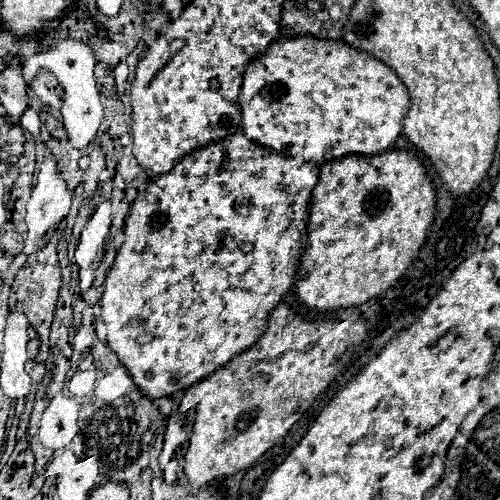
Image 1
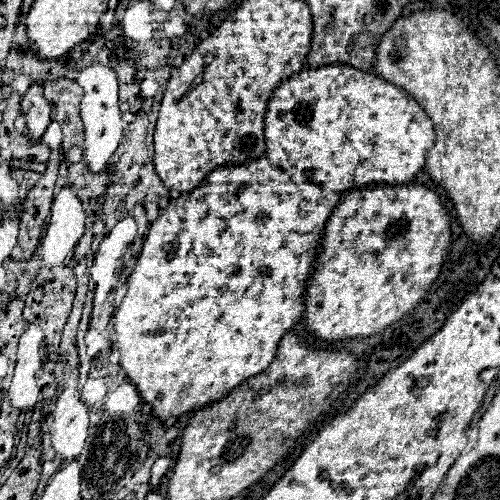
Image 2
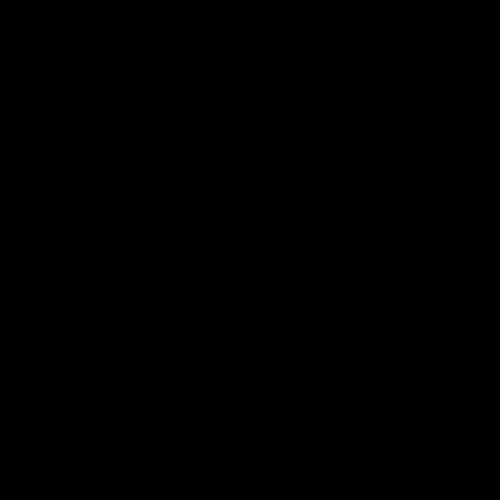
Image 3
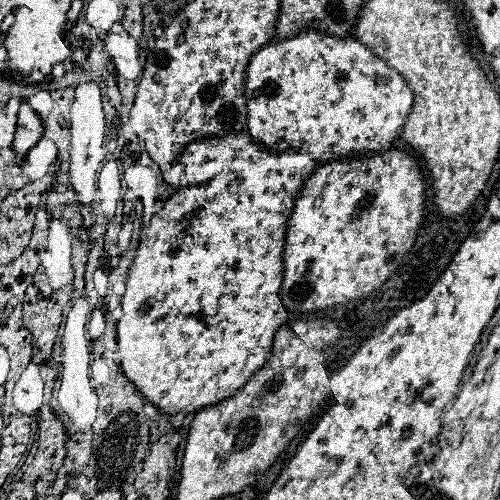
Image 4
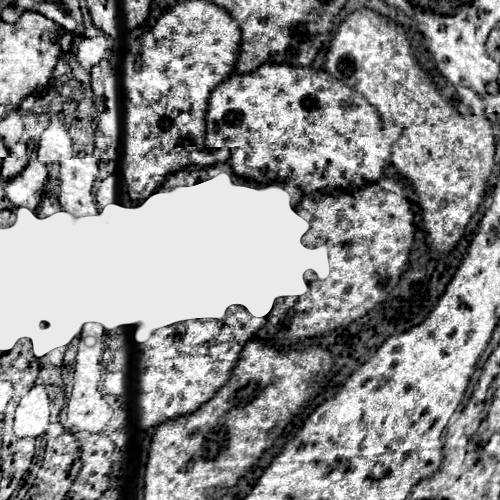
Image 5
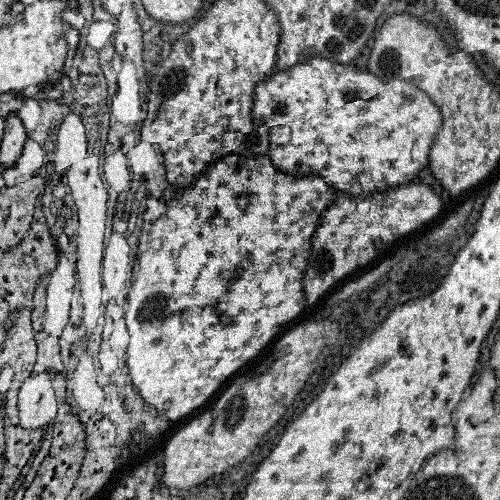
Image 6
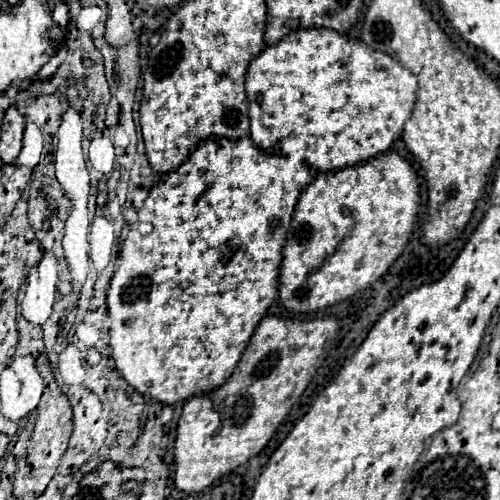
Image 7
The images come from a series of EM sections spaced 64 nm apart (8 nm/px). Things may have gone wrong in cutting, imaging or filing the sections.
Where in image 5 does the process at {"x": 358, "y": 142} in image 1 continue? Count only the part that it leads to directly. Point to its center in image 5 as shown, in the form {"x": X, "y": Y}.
{"x": 300, "y": 129}

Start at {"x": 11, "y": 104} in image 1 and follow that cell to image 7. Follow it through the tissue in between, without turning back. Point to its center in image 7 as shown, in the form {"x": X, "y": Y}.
{"x": 13, "y": 128}

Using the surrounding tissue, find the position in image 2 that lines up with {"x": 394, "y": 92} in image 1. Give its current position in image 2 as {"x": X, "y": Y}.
{"x": 420, "y": 122}

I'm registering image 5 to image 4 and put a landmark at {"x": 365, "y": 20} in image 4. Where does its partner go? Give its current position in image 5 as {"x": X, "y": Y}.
{"x": 331, "y": 46}

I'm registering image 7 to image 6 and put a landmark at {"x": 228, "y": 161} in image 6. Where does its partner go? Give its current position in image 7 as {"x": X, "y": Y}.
{"x": 210, "y": 141}

